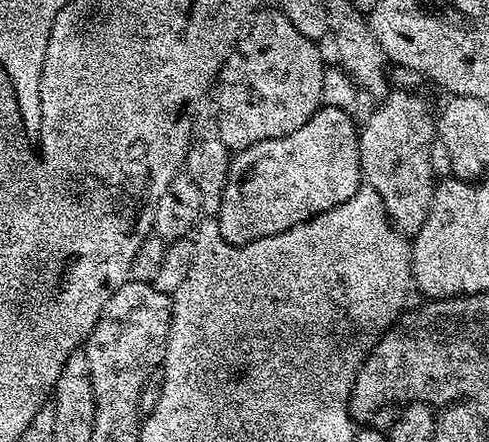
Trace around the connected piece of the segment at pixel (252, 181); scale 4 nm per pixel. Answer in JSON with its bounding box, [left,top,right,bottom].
[218,106,362,244]

